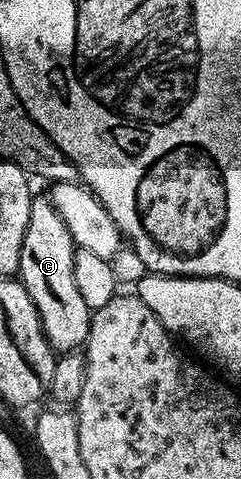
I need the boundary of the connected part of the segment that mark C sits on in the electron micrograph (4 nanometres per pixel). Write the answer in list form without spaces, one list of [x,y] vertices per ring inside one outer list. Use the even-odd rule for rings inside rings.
[[[34,196],[31,203],[31,215],[27,219],[27,231],[23,235],[23,251],[19,255],[17,273],[21,284],[25,286],[27,295],[31,295],[31,299],[35,303],[45,338],[58,354],[80,350],[89,334],[91,311],[87,307],[87,303],[83,303],[83,295],[79,295],[79,287],[75,284],[73,264],[76,250],[77,246],[71,239],[71,231],[67,231],[67,223],[63,223],[63,219],[59,219],[59,211],[55,211],[48,196]]]

